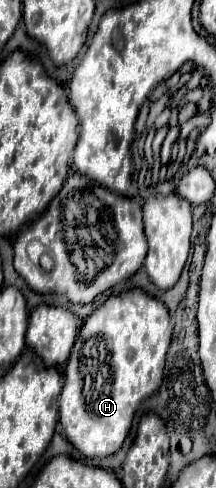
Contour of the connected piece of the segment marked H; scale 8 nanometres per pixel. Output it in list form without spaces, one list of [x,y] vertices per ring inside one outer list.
[[[132,289],[108,297],[84,323],[72,347],[64,371],[64,389],[60,393],[60,425],[62,435],[86,457],[114,455],[126,441],[138,405],[154,395],[162,385],[166,351],[170,347],[172,321],[166,305],[142,289]]]

